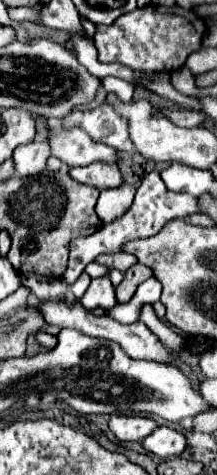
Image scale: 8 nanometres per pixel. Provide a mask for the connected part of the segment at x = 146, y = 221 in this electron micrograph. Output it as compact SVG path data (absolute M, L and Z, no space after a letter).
M149 173L143 177L137 193L135 193L135 201L131 205L131 209L119 219L113 221L109 225L103 225L97 233L89 235L89 237L77 237L75 243L71 243L71 255L67 261L67 269L61 277L61 281L67 285L67 289L71 289L71 285L75 283L75 279L81 275L81 271L85 269L87 263L95 261L97 255L103 253L117 253L123 249L125 243L135 241L135 239L145 239L145 237L153 237L157 235L169 221L173 219L181 219L187 217L191 213L197 213L197 199L185 193L173 193L165 187L163 179L159 177L159 173Z

